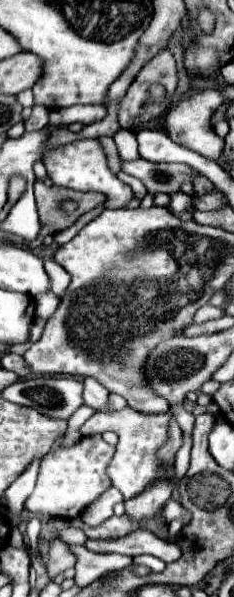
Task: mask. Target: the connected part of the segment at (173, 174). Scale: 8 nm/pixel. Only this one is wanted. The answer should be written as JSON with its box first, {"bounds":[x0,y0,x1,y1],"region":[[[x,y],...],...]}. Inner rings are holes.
{"bounds":[123,158,199,194],"region":[[[137,158],[133,162],[123,162],[123,172],[139,178],[149,194],[179,192],[183,182],[187,180],[193,182],[199,176],[199,172],[187,164],[155,164],[143,158]]]}

